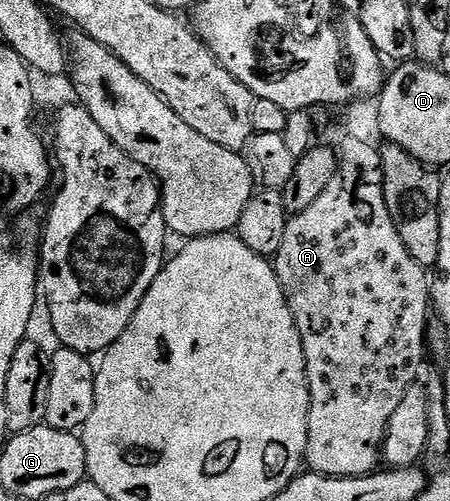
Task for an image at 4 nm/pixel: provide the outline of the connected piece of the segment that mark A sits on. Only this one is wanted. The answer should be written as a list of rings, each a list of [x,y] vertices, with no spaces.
[[[346,139],[344,143],[345,145],[339,148],[339,163],[335,170],[335,178],[331,178],[327,190],[323,190],[323,194],[315,198],[312,206],[290,215],[287,230],[283,233],[283,243],[280,244],[275,257],[277,277],[289,303],[291,314],[295,318],[295,326],[299,330],[299,338],[305,351],[305,373],[309,383],[305,464],[320,476],[368,476],[378,471],[383,460],[381,443],[385,441],[387,422],[391,422],[391,414],[395,414],[403,394],[407,394],[412,384],[418,383],[417,375],[420,374],[421,363],[425,360],[425,319],[431,316],[431,276],[426,269],[419,266],[419,262],[415,262],[415,258],[411,258],[411,254],[407,254],[407,246],[387,210],[381,153],[378,146],[367,146],[366,143],[353,139]]]

